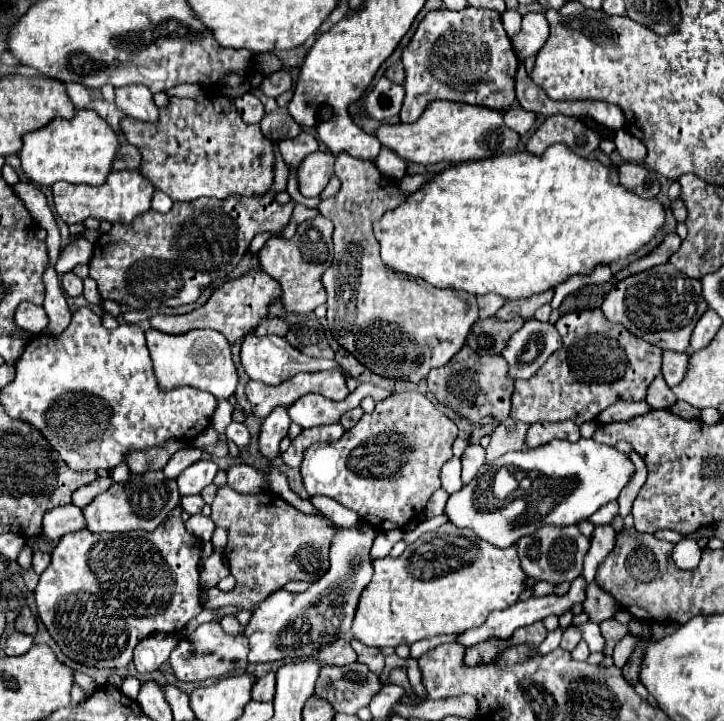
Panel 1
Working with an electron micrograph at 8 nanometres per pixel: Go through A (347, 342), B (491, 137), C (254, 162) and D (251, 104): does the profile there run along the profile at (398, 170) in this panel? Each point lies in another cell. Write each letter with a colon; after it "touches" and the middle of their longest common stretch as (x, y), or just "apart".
A: touches (382, 174)
B: touches (395, 151)
C: apart
D: apart

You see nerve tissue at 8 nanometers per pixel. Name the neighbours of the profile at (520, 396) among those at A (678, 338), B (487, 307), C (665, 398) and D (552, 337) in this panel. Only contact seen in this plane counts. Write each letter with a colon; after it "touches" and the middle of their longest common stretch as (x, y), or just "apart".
A: touches (628, 330)
B: apart
C: touches (650, 384)
D: touches (548, 356)

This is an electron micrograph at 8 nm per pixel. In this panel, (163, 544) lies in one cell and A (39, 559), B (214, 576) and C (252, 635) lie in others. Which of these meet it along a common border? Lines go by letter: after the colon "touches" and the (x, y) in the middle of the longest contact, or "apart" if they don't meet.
A: touches (48, 564)
B: touches (199, 574)
C: apart

